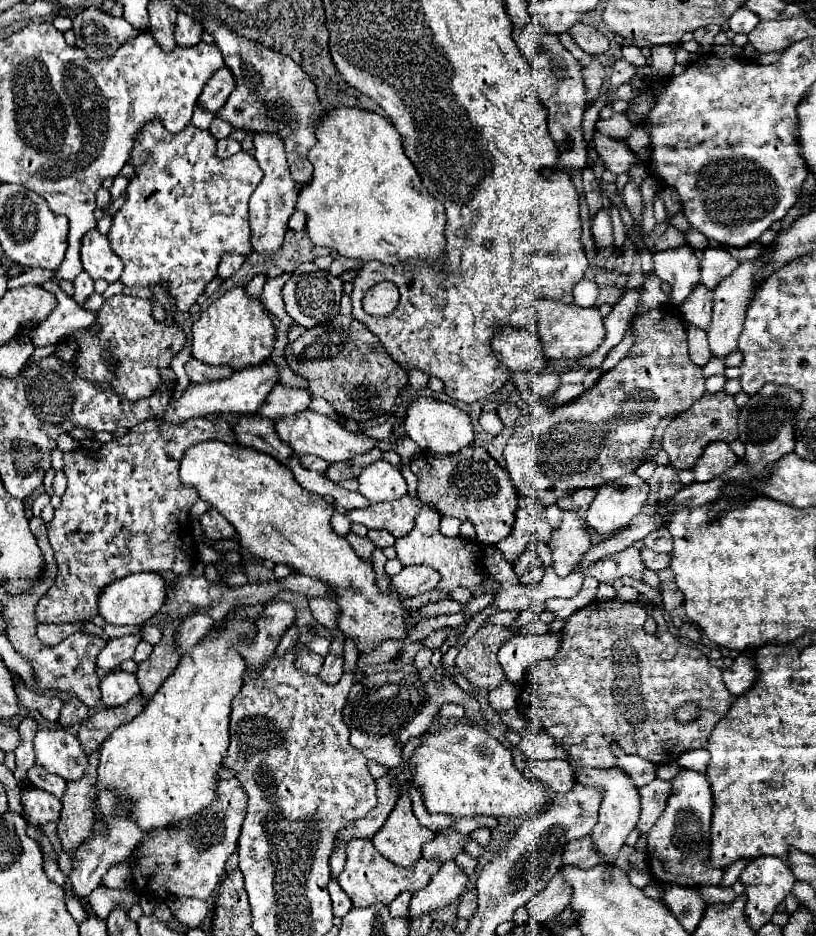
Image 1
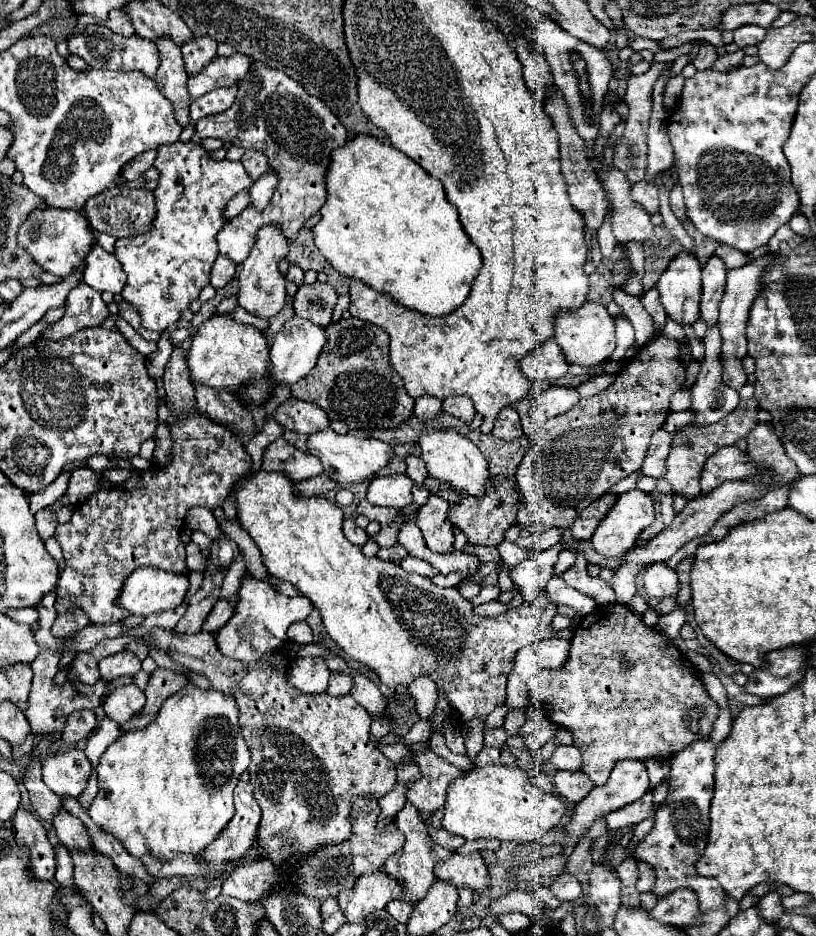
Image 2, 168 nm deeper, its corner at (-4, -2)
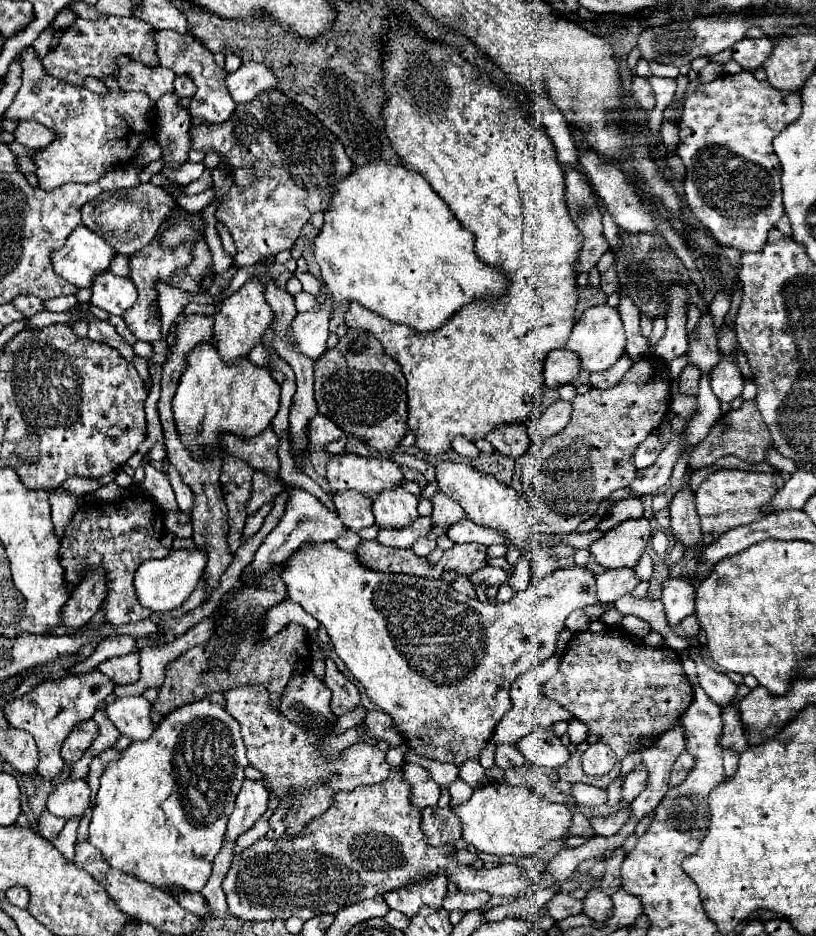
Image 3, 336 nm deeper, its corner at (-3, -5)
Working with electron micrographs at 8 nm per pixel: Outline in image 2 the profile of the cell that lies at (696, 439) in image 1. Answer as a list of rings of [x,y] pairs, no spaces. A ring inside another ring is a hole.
[[[735,408],[733,412],[729,412],[729,416],[725,416],[723,420],[719,420],[715,424],[707,424],[707,426],[689,424],[689,426],[685,426],[681,430],[675,430],[671,434],[673,440],[671,440],[671,450],[669,450],[669,456],[667,456],[667,474],[665,474],[665,478],[673,486],[673,492],[683,494],[687,498],[699,496],[699,476],[701,476],[703,464],[707,462],[707,458],[713,452],[717,452],[717,448],[731,446],[739,438],[745,438],[749,428],[753,428],[753,424],[757,424],[755,410]]]

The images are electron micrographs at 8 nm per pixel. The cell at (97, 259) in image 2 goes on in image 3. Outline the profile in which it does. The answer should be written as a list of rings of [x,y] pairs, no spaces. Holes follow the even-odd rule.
[[[106,271],[104,275],[96,277],[92,285],[92,301],[96,307],[104,309],[110,315],[124,317],[124,313],[136,303],[138,291],[130,279],[120,279]]]

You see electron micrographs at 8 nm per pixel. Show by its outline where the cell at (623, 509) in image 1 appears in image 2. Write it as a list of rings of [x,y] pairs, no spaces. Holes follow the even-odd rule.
[[[629,490],[629,492],[623,492],[617,496],[615,504],[609,508],[609,512],[605,514],[605,518],[601,520],[601,524],[597,526],[593,538],[591,538],[591,544],[593,548],[607,556],[607,558],[617,558],[617,556],[623,556],[627,548],[631,548],[639,536],[639,532],[643,528],[647,528],[655,518],[655,508],[653,508],[653,498],[651,494],[643,492],[643,490]]]

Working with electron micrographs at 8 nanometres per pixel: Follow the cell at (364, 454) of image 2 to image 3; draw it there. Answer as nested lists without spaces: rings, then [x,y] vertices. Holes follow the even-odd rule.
[[[336,455],[328,463],[326,479],[332,491],[354,489],[368,495],[378,495],[402,485],[404,475],[400,467],[382,457],[358,457],[358,455]]]

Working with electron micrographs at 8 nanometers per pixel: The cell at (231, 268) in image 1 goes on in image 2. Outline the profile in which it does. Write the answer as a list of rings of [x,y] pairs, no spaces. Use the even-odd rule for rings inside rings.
[[[253,60],[247,76],[243,76],[237,86],[239,92],[233,106],[225,112],[201,118],[197,122],[197,136],[213,136],[225,142],[231,140],[243,148],[261,150],[269,158],[269,166],[281,176],[281,184],[265,210],[259,212],[247,206],[237,218],[227,222],[221,232],[217,232],[219,254],[235,264],[243,264],[251,252],[255,232],[263,224],[279,222],[289,242],[293,242],[303,222],[321,210],[327,196],[323,180],[329,166],[329,154],[333,148],[345,144],[347,130],[321,98],[311,96],[297,80],[259,60]],[[257,78],[261,82],[257,82]]]

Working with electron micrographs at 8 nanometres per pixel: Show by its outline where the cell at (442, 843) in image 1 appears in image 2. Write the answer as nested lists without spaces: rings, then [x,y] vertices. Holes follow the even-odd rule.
[[[453,852],[453,856],[437,864],[435,876],[441,880],[451,880],[455,886],[469,886],[475,892],[489,886],[487,866],[479,852],[471,852],[471,854]]]

